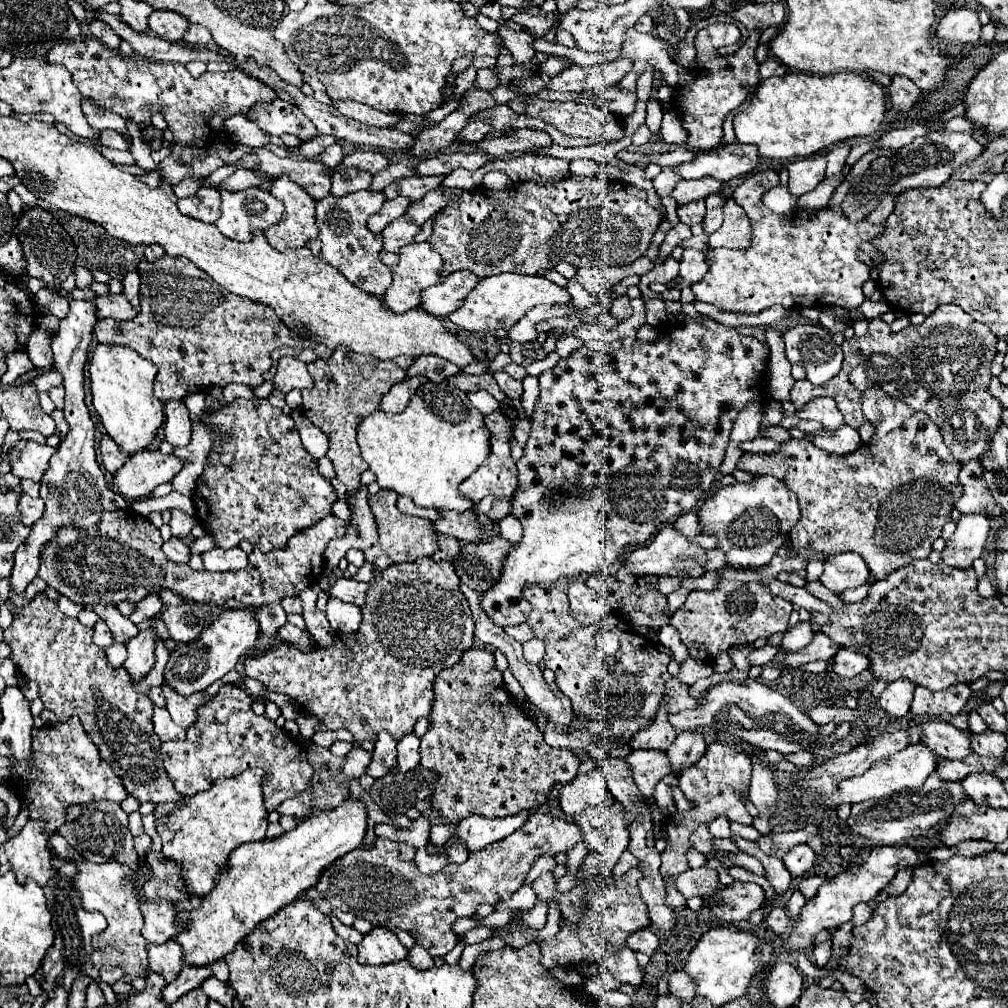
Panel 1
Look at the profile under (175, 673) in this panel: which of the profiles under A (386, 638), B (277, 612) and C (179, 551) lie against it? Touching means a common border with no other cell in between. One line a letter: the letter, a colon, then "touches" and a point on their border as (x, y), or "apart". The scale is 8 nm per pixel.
A: touches (242, 656)
B: touches (257, 620)
C: apart

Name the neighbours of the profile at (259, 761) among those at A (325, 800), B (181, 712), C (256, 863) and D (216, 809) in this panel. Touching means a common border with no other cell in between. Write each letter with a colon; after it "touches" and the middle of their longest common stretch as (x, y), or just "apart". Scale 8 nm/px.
A: touches (309, 781)
B: touches (197, 713)
C: apart
D: touches (237, 775)

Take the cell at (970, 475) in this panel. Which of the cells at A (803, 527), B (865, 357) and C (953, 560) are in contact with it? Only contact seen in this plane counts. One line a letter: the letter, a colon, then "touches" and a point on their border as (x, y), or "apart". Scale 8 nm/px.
A: touches (961, 484)
B: touches (970, 460)
C: touches (977, 513)

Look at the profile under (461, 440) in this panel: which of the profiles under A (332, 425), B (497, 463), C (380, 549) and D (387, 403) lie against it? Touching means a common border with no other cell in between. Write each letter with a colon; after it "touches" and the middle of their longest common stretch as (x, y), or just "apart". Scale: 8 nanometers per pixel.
A: touches (357, 441)
B: touches (479, 465)
C: touches (391, 489)
D: touches (406, 406)

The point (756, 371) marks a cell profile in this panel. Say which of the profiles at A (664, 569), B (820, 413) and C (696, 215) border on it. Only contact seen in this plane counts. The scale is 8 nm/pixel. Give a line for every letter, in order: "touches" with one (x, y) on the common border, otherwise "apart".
A: touches (661, 528)
B: apart
C: apart

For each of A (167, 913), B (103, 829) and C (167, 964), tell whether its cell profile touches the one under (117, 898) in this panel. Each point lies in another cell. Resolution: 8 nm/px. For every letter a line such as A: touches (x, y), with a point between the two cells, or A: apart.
A: touches (142, 919)
B: touches (101, 863)
C: touches (147, 957)

